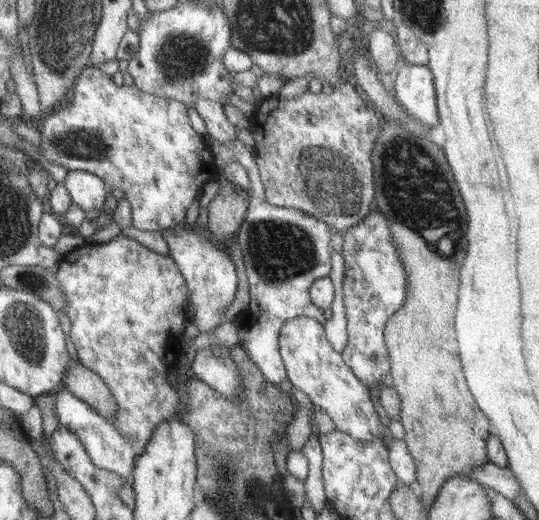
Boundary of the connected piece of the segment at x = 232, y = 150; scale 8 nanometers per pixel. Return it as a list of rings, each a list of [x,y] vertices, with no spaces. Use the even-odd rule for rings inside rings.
[[[211,139],[210,146],[215,153],[216,163],[220,164],[221,168],[224,168],[226,163],[230,163],[230,157],[234,157],[235,165],[245,168],[250,178],[250,207],[247,209],[245,223],[241,225],[235,237],[241,249],[251,295],[246,311],[235,320],[238,328],[238,344],[245,350],[247,349],[247,353],[252,357],[252,361],[259,366],[263,377],[278,386],[286,379],[286,366],[282,354],[279,352],[279,335],[284,325],[300,316],[311,317],[322,325],[327,321],[323,310],[316,307],[315,302],[311,300],[310,287],[316,279],[330,275],[330,269],[332,269],[330,229],[328,229],[327,223],[312,217],[311,214],[304,213],[299,209],[275,206],[267,200],[266,186],[261,181],[256,160],[254,161],[255,151],[252,151],[252,146],[246,145],[238,139],[229,141],[229,143],[219,143]]]

